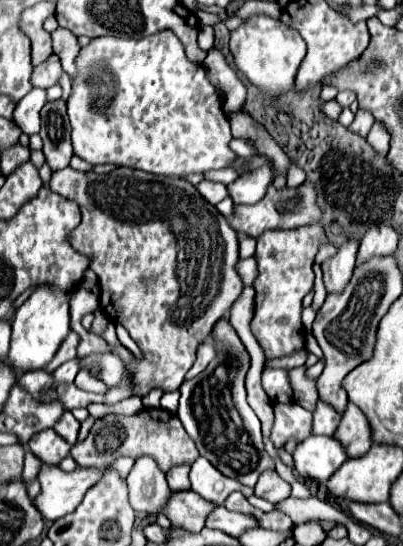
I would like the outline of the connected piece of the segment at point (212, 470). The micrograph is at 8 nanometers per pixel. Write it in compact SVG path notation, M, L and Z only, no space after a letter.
M199 456L195 460L195 464L191 466L189 472L189 480L191 480L191 490L197 492L201 498L223 506L227 496L235 490L242 492L247 498L254 494L254 489L242 485L237 480L231 480L227 476L223 476L207 458Z

